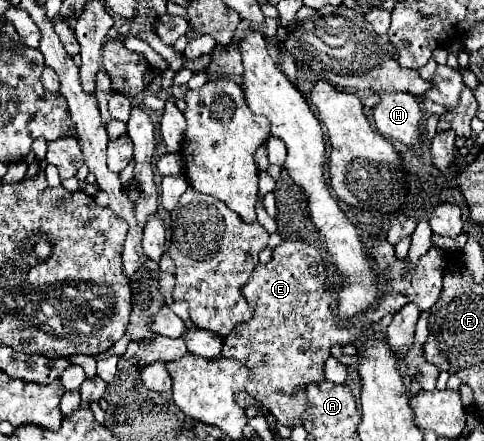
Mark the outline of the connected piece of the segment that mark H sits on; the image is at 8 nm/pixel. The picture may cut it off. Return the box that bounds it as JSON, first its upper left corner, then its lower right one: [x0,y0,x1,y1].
[372,92,424,146]

